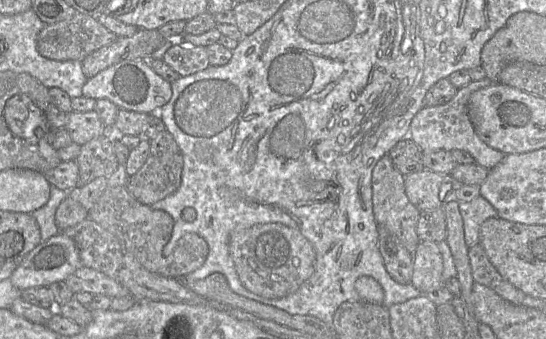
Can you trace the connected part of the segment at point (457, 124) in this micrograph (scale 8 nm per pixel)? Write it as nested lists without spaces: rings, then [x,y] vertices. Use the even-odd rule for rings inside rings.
[[[487,77],[482,80],[471,81],[466,86],[458,89],[454,97],[447,103],[438,106],[422,107],[411,121],[408,137],[422,151],[466,151],[474,158],[476,164],[491,170],[504,159],[505,154],[488,146],[478,136],[468,114],[468,102],[471,94],[491,84],[491,80]]]

